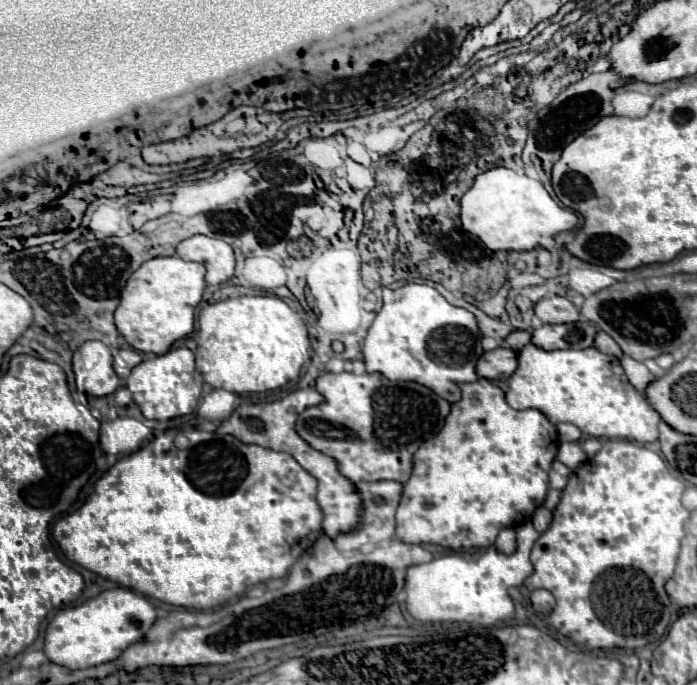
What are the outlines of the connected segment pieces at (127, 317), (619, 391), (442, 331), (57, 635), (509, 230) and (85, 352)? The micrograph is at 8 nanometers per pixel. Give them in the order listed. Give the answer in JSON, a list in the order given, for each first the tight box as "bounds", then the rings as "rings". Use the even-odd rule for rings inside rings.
[{"bounds":[115,257,205,353],"rings":[[[155,257],[145,261],[129,279],[115,311],[115,325],[125,341],[143,353],[165,353],[177,339],[193,333],[195,307],[205,291],[205,267],[181,257]]]},{"bounds":[507,343,659,443],"rings":[[[527,343],[519,351],[519,367],[509,377],[507,403],[513,409],[539,409],[551,423],[571,423],[585,435],[649,443],[659,437],[659,415],[627,381],[619,359],[599,349],[544,351]]]},{"bounds":[363,283,481,403],"rings":[[[407,283],[395,291],[395,301],[383,305],[363,343],[369,373],[383,373],[391,381],[415,381],[449,403],[459,401],[459,383],[477,379],[475,361],[481,355],[475,315],[447,303],[437,289],[419,283]]]},{"bounds":[43,587,157,669],"rings":[[[125,587],[107,589],[81,605],[61,609],[47,625],[43,651],[51,661],[67,665],[67,669],[95,667],[117,659],[127,645],[143,641],[155,619],[157,611],[143,595]]]},{"bounds":[461,167,579,251],"rings":[[[493,167],[477,175],[473,187],[461,197],[461,221],[491,251],[531,251],[543,239],[573,229],[579,217],[573,209],[557,205],[539,181],[507,167]]]},{"bounds":[73,341,121,397],"rings":[[[85,341],[73,355],[73,373],[79,391],[93,397],[111,395],[121,379],[113,371],[113,357],[105,343]]]}]

